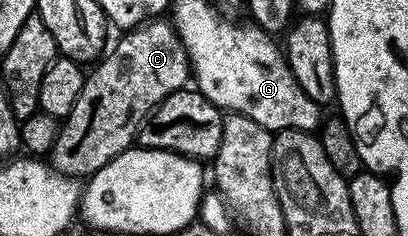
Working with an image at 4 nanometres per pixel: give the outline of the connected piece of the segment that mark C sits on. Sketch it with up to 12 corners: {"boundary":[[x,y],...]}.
{"boundary":[[174,25],[124,36],[85,77],[48,153],[90,178],[190,81]]}

